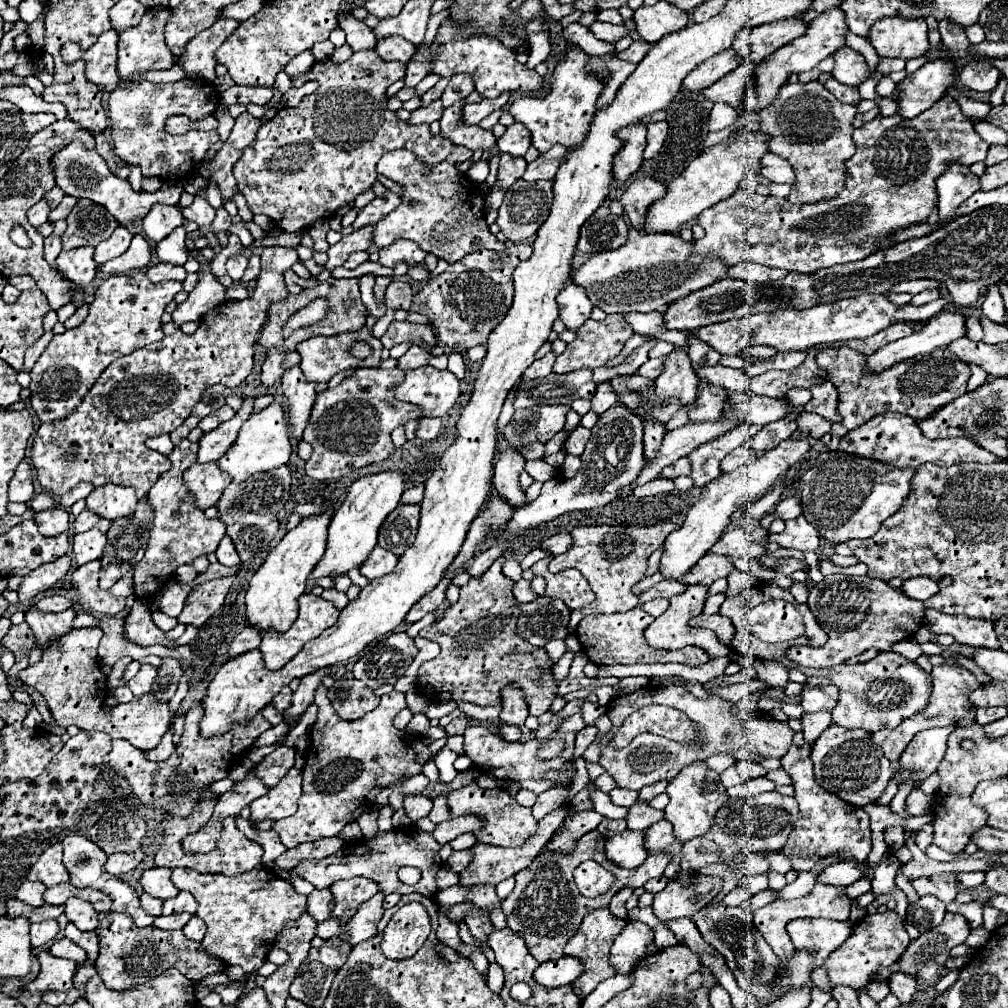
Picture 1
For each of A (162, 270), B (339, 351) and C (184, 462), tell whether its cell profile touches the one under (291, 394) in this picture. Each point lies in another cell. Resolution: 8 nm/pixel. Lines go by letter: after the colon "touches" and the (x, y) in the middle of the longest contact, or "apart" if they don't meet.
A: apart
B: touches (304, 376)
C: apart

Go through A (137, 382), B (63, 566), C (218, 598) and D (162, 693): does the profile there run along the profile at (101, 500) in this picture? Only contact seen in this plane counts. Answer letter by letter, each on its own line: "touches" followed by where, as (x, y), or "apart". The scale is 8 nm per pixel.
A: touches (120, 484)
B: apart
C: apart
D: apart

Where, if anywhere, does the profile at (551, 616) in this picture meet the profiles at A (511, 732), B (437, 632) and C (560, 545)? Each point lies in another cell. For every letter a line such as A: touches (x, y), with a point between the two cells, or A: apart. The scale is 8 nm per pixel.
A: apart
B: touches (519, 635)
C: apart

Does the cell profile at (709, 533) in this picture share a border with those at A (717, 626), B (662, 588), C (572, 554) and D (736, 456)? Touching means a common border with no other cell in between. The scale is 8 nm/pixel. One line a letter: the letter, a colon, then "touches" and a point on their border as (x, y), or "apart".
A: apart
B: touches (672, 579)
C: touches (669, 535)
D: touches (740, 466)

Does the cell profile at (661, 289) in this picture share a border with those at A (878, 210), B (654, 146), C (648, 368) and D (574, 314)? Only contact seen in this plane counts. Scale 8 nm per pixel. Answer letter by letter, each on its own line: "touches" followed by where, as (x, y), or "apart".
A: touches (709, 254)
B: apart
C: apart
D: touches (584, 290)

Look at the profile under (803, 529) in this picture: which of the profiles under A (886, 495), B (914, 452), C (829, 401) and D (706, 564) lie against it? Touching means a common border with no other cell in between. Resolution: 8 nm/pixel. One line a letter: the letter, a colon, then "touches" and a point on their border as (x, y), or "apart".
A: touches (812, 524)
B: apart
C: apart
D: apart

